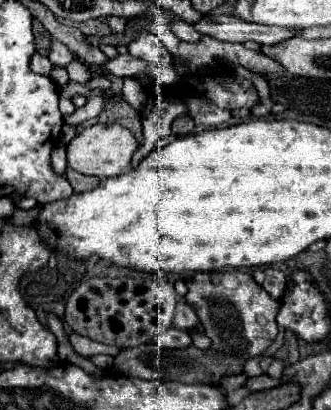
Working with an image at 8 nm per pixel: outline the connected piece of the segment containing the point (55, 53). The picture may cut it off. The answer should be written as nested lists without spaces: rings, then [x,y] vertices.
[[[53,39],[53,41],[51,41],[49,61],[51,61],[53,65],[61,65],[61,67],[65,67],[65,65],[69,65],[69,63],[73,61],[73,53],[71,53],[63,43],[59,43],[57,39]]]

